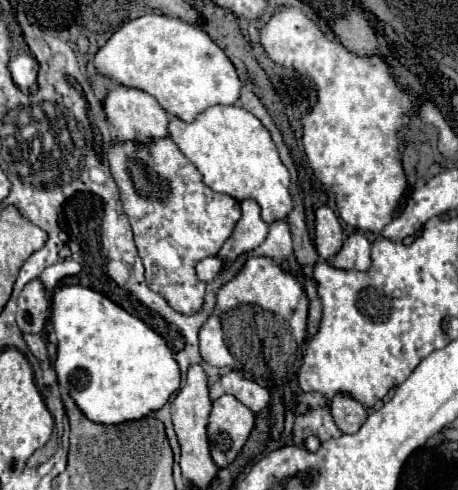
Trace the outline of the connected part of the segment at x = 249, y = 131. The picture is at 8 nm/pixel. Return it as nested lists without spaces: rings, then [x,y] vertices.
[[[210,106],[192,124],[170,116],[168,136],[198,168],[208,188],[228,194],[238,202],[254,200],[260,206],[262,220],[268,224],[288,218],[294,208],[290,196],[290,172],[282,164],[270,132],[254,114],[242,106]]]

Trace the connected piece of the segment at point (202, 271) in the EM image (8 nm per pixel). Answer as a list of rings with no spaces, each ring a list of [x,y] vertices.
[[[210,256],[210,258],[204,258],[204,260],[200,260],[200,262],[196,264],[196,274],[198,274],[198,278],[200,278],[202,282],[210,282],[210,280],[220,272],[220,268],[222,268],[220,258]]]

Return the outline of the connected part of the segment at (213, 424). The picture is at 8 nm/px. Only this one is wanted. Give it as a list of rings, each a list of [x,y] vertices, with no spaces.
[[[220,396],[212,404],[208,422],[210,454],[218,468],[226,468],[242,450],[254,428],[254,414],[232,396]]]

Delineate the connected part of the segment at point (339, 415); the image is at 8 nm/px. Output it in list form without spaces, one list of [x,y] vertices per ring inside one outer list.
[[[334,396],[332,398],[332,414],[338,428],[346,432],[358,432],[360,426],[366,422],[366,410],[360,402],[356,402],[350,396]]]

